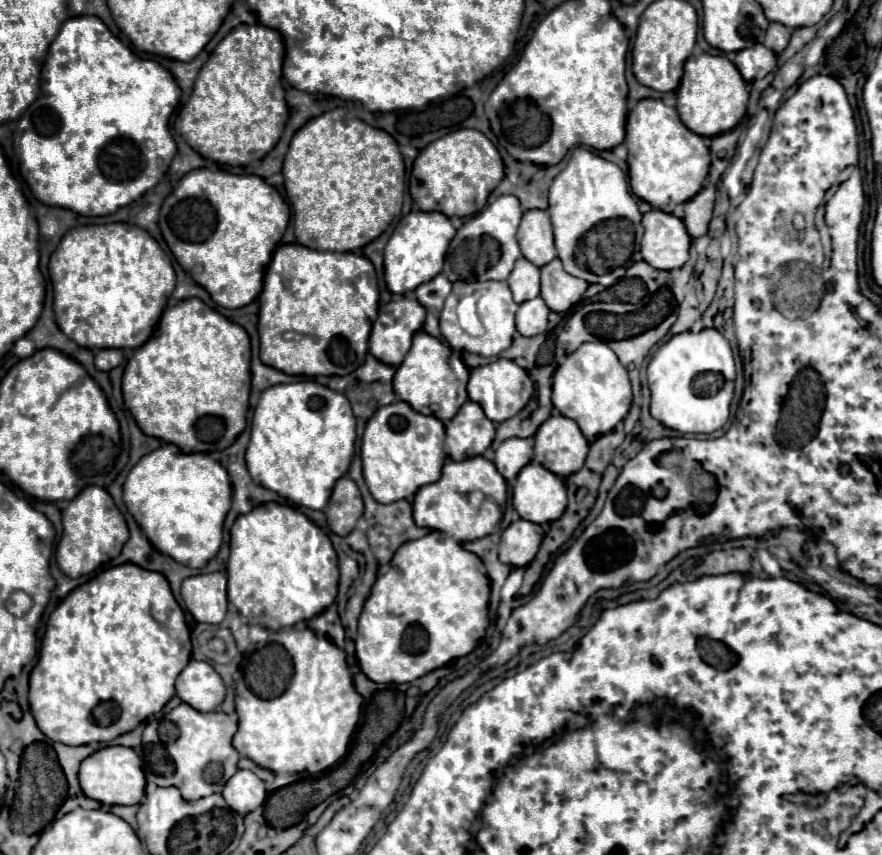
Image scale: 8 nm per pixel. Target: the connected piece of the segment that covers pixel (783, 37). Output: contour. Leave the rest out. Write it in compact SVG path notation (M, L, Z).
M769 23L767 37L765 37L763 45L767 45L775 53L781 53L787 47L789 39L791 39L791 29L789 27L785 27L781 23Z

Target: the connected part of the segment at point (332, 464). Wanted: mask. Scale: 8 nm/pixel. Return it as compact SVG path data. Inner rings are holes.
M315 381L275 385L261 393L259 405L255 407L253 413L251 441L245 453L247 469L257 485L275 491L279 497L289 499L299 507L323 511L331 497L333 485L349 471L353 453L355 453L355 415L345 395L331 391L329 387Z

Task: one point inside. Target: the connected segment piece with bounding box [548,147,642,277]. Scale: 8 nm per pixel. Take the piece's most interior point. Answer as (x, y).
(590, 189)

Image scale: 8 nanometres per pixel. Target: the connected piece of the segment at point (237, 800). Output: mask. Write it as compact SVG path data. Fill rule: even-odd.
M237 771L223 789L223 799L239 815L247 815L267 799L265 783L253 771Z

